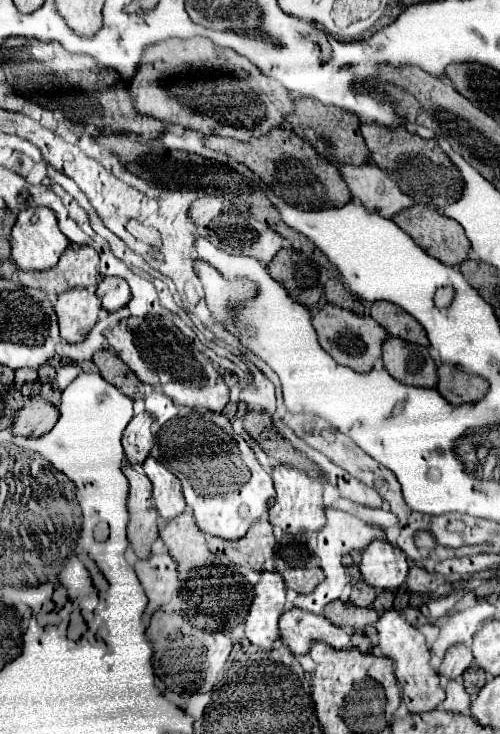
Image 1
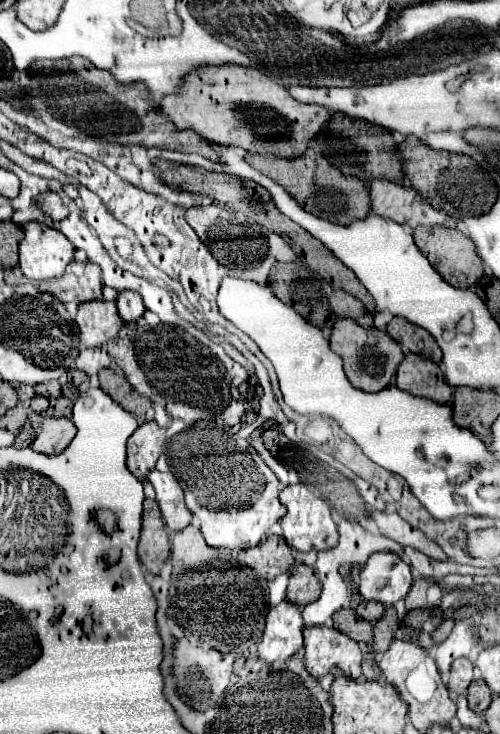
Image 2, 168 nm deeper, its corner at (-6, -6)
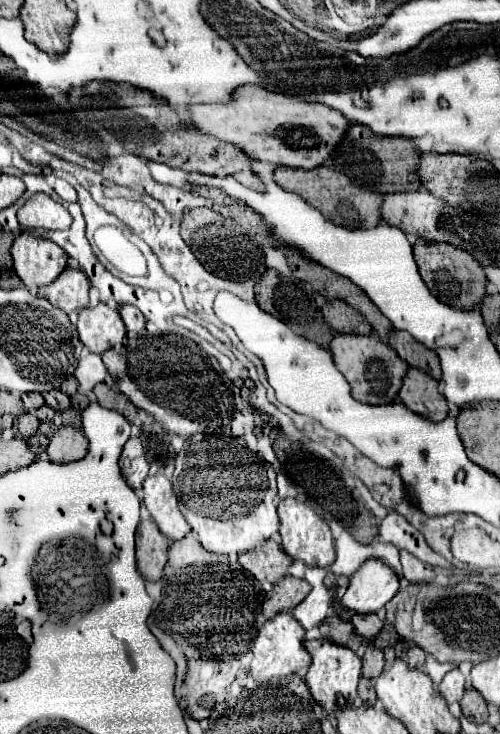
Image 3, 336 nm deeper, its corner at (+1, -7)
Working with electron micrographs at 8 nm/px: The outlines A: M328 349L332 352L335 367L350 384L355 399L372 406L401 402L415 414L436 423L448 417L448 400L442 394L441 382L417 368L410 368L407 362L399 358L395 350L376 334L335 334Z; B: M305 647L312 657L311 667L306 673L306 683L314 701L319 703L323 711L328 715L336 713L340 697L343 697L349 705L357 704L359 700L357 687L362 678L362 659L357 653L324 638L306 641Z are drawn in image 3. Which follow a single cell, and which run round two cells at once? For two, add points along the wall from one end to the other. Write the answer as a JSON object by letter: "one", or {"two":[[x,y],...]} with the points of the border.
{"A":{"two":[[409,366],[398,392],[399,401]]},"B":"one"}

